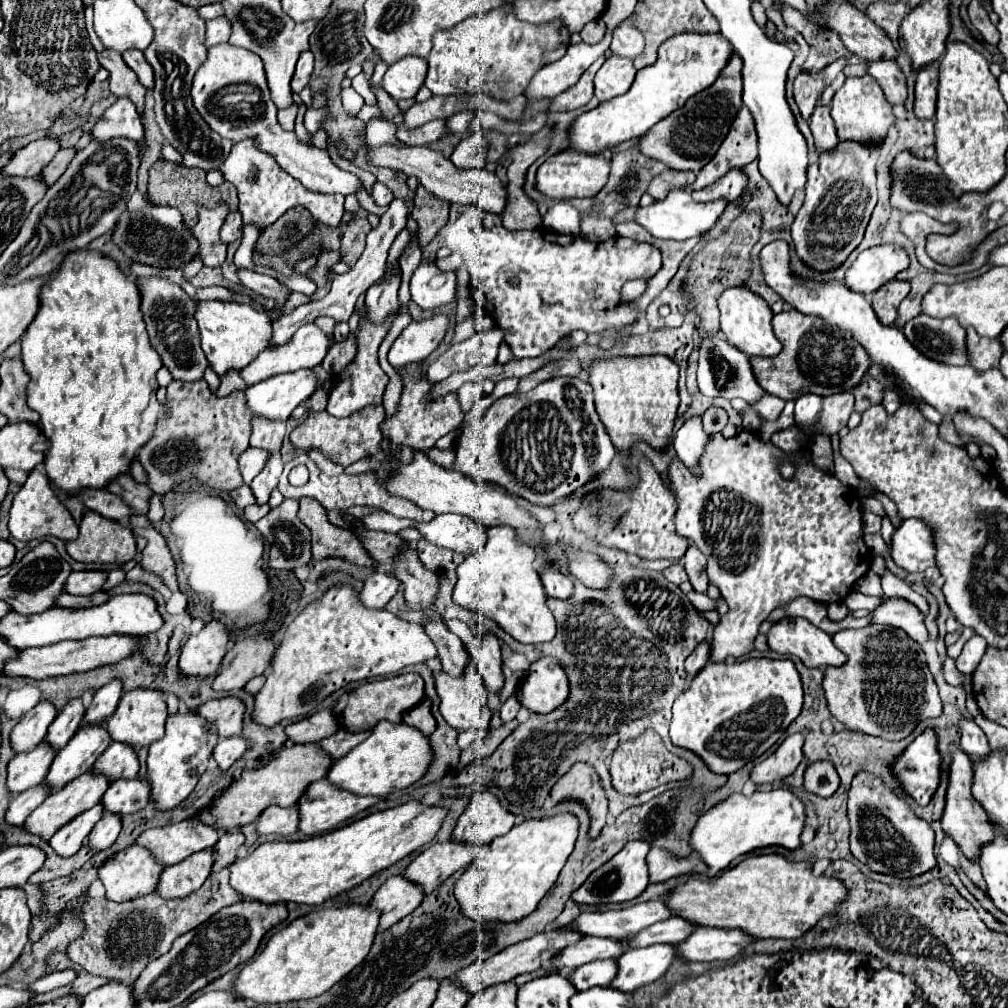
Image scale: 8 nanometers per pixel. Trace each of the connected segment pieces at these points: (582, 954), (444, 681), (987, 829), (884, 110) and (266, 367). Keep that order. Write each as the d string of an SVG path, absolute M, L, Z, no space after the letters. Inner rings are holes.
M583 937L579 943L567 945L551 959L551 971L559 973L563 969L577 969L597 959L617 959L623 951L625 949L621 949L621 941L617 939Z
M469 661L463 679L453 679L453 677L449 677L443 671L439 675L435 675L435 687L437 687L437 693L441 697L439 709L441 709L441 715L445 717L445 721L455 731L475 729L479 733L477 741L485 741L487 739L487 733L489 733L489 721L491 721L489 693L485 693L485 685L483 685L481 675L477 673L477 669L473 669L473 661Z
M951 745L951 753L953 753L953 763L951 763L947 805L945 805L945 813L943 813L943 819L941 819L941 827L943 827L945 835L949 835L957 843L957 847L961 849L961 853L969 861L977 861L979 853L981 853L981 847L985 843L993 841L993 829L989 825L989 819L985 817L985 811L981 809L981 805L977 805L977 801L973 801L973 795L971 795L973 763L969 761L969 757L957 745Z
M871 75L847 77L843 87L835 93L831 103L831 117L837 127L839 141L857 141L857 143L881 143L889 129L895 125L895 115L891 103L885 99L879 83Z
M315 323L303 325L293 335L293 339L287 345L277 345L277 349L267 349L265 353L257 355L257 361L253 361L251 365L247 365L241 371L241 377L247 381L247 385L253 385L257 381L263 381L263 379L273 377L273 375L279 375L279 373L291 373L291 371L299 371L299 369L317 367L325 359L325 355L327 355L327 351L329 351L331 345L333 345L333 335L321 331Z

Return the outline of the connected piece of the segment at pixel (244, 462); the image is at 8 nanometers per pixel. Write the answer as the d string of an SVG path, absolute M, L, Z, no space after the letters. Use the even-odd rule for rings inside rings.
M249 447L249 449L239 457L239 467L241 467L243 479L245 479L247 485L261 473L261 469L263 469L265 463L267 463L267 459L269 459L269 451L265 451L265 449L255 449L255 447Z

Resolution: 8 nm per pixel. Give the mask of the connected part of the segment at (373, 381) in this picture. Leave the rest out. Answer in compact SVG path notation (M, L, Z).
M395 315L389 317L389 321L385 325L373 325L365 317L365 321L361 323L361 327L357 331L357 347L359 347L359 353L357 353L355 361L343 373L337 375L337 385L331 391L331 395L329 395L327 411L333 417L349 417L351 413L355 413L357 409L361 409L365 405L379 405L383 401L383 391L385 391L385 385L387 385L387 375L383 373L383 369L377 363L377 349L379 349L381 341L385 339L387 329L391 327L393 319L395 319Z

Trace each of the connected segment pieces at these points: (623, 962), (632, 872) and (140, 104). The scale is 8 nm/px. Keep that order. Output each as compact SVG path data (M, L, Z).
M651 945L649 949L629 949L617 959L617 977L609 983L609 987L623 993L633 993L637 987L657 981L673 961L675 957L673 957L671 945Z
M643 839L629 841L613 859L609 859L601 869L593 871L589 879L571 895L571 899L585 905L601 905L601 903L623 903L639 897L649 885L649 873L647 873L647 861L645 861L647 853L649 853L647 841Z
M105 49L97 55L101 67L109 71L109 89L115 97L127 97L133 101L139 115L143 115L145 109L145 87L137 85L137 77L133 77L133 71L125 65L123 57L119 53L109 53Z

